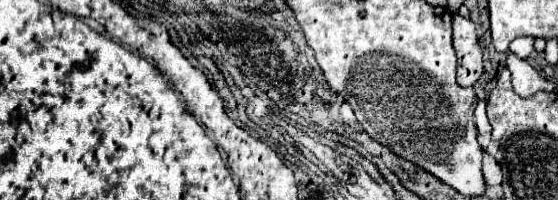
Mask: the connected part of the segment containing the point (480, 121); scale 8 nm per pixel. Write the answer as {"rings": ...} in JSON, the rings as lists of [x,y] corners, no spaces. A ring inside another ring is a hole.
{"rings":[[[479,100],[475,109],[475,125],[478,129],[479,136],[484,136],[492,132],[491,125],[486,115],[486,101]]]}

